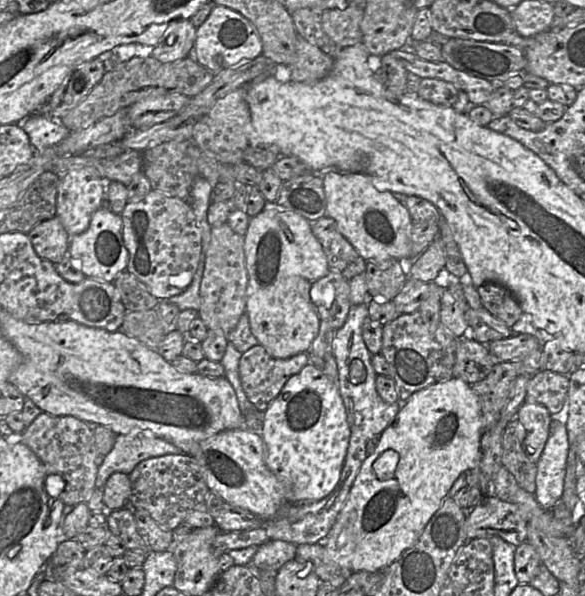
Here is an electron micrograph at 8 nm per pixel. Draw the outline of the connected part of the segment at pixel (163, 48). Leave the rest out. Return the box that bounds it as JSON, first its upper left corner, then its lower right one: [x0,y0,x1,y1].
[151,19,196,63]

